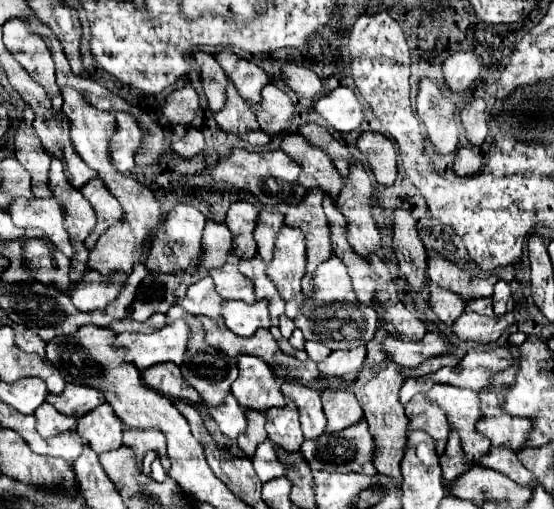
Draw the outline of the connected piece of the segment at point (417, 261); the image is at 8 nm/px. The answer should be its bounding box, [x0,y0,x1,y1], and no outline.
[392,208,426,288]

